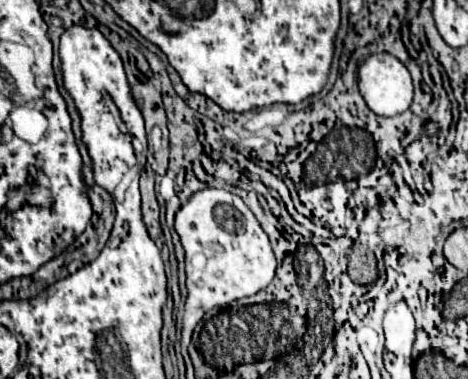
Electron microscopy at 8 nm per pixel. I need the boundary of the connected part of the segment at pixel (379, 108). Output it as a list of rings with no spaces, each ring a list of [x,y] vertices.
[[[389,53],[369,55],[359,67],[359,91],[367,103],[367,107],[381,117],[393,117],[411,107],[413,101],[413,81],[407,67]]]

